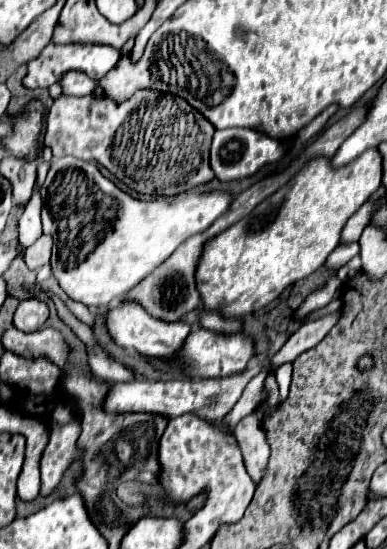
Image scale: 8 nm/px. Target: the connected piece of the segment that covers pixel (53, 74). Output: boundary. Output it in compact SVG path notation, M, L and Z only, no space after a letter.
M49 44L45 46L45 50L35 58L31 60L27 66L29 66L29 72L27 76L23 78L23 84L27 88L49 88L51 84L59 82L61 74L65 70L83 70L89 74L89 78L93 80L101 80L121 58L121 52L113 46L101 46L101 44L71 44L71 46L57 46L57 44Z

